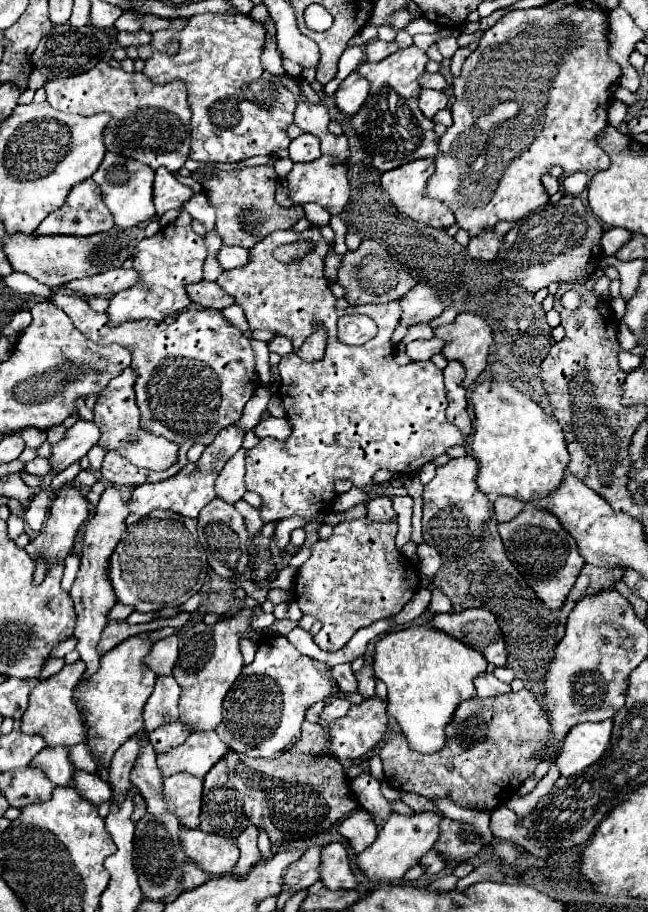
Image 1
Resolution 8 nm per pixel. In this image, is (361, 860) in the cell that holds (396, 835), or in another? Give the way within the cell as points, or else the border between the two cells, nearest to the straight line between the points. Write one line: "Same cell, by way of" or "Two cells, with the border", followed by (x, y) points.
Same cell, by way of (382, 855)

